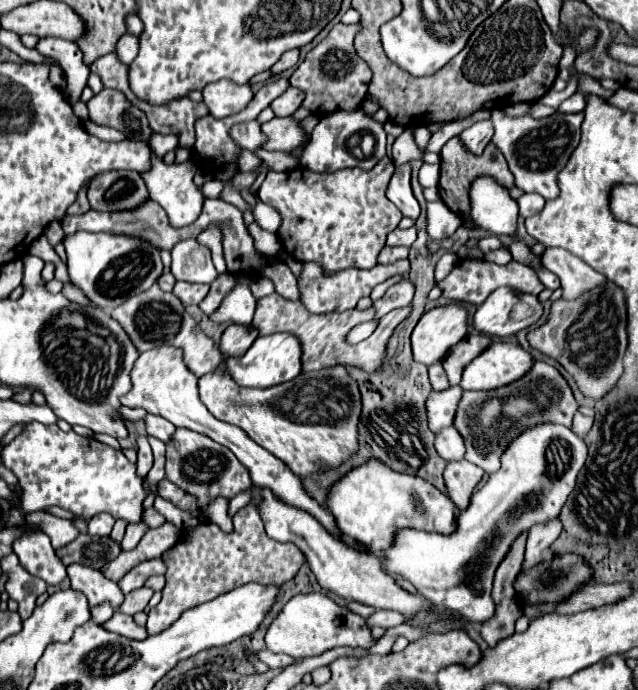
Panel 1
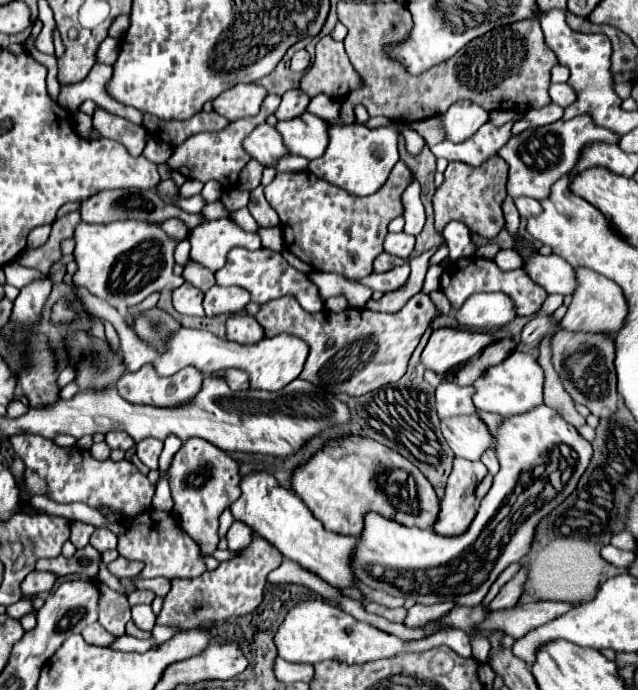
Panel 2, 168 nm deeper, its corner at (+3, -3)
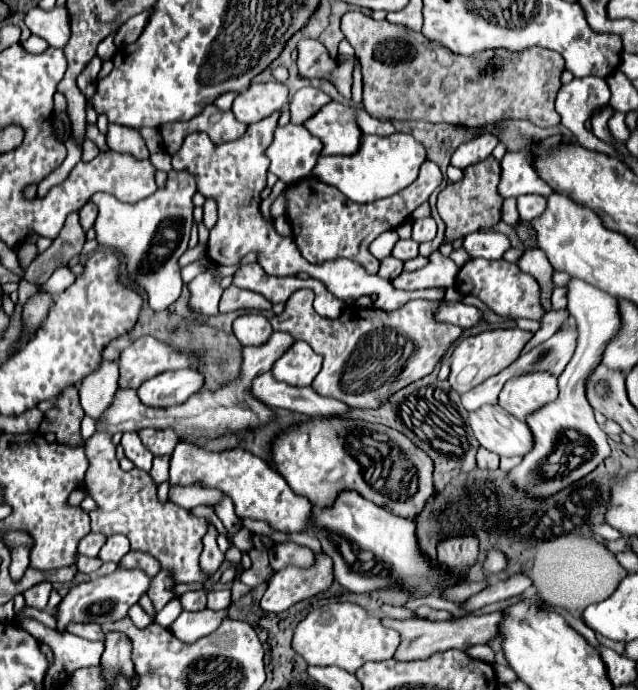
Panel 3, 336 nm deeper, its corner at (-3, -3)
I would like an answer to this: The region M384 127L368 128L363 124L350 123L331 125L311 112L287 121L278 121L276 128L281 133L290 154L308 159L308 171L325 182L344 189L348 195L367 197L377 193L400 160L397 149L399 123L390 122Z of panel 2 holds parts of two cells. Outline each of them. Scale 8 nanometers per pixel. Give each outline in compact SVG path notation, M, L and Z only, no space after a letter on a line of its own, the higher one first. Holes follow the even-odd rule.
M305 112L299 117L278 121L276 124L277 131L281 133L290 154L300 155L311 161L318 159L327 149L331 126L328 120Z
M356 122L331 125L327 149L318 159L309 161L308 171L325 182L344 189L348 195L367 197L377 193L382 184L386 183L393 166L400 160L397 139L400 137L401 125L390 123L377 128L364 127Z

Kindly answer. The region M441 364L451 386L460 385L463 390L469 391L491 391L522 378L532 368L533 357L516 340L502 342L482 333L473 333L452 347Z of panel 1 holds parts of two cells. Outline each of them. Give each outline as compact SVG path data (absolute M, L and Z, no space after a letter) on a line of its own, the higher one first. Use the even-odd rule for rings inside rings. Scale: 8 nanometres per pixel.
M473 333L466 335L465 339L460 340L451 351L447 352L441 364L451 386L459 385L465 366L481 354L491 342L493 342L491 336Z
M493 340L465 366L459 385L463 390L491 391L515 383L532 366L533 357L516 340Z

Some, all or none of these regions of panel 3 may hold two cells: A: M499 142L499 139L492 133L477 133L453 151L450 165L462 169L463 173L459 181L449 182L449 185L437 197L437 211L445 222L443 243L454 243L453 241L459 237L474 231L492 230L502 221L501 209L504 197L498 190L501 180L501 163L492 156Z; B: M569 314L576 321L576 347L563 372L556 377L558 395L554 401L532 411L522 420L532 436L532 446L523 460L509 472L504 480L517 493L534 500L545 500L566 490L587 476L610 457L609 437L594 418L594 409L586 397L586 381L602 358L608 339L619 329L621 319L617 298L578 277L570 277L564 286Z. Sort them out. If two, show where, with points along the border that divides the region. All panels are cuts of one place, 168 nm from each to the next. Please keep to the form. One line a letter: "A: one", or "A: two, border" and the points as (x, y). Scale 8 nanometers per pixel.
A: two, border (491, 156), (489, 155), (483, 160), (470, 164), (463, 170)
B: one

